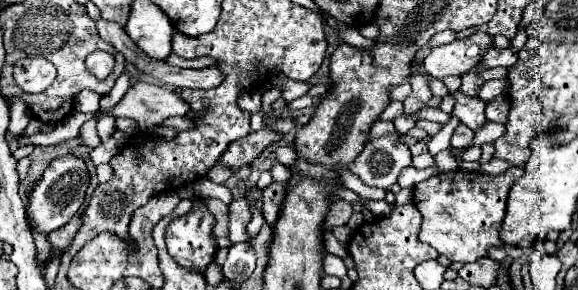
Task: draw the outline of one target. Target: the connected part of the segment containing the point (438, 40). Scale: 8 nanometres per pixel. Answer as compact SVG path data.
M444 30L444 32L438 32L438 34L432 38L432 42L428 44L428 48L442 46L442 44L450 44L450 42L454 42L454 40L456 40L456 32L452 32L452 30Z

